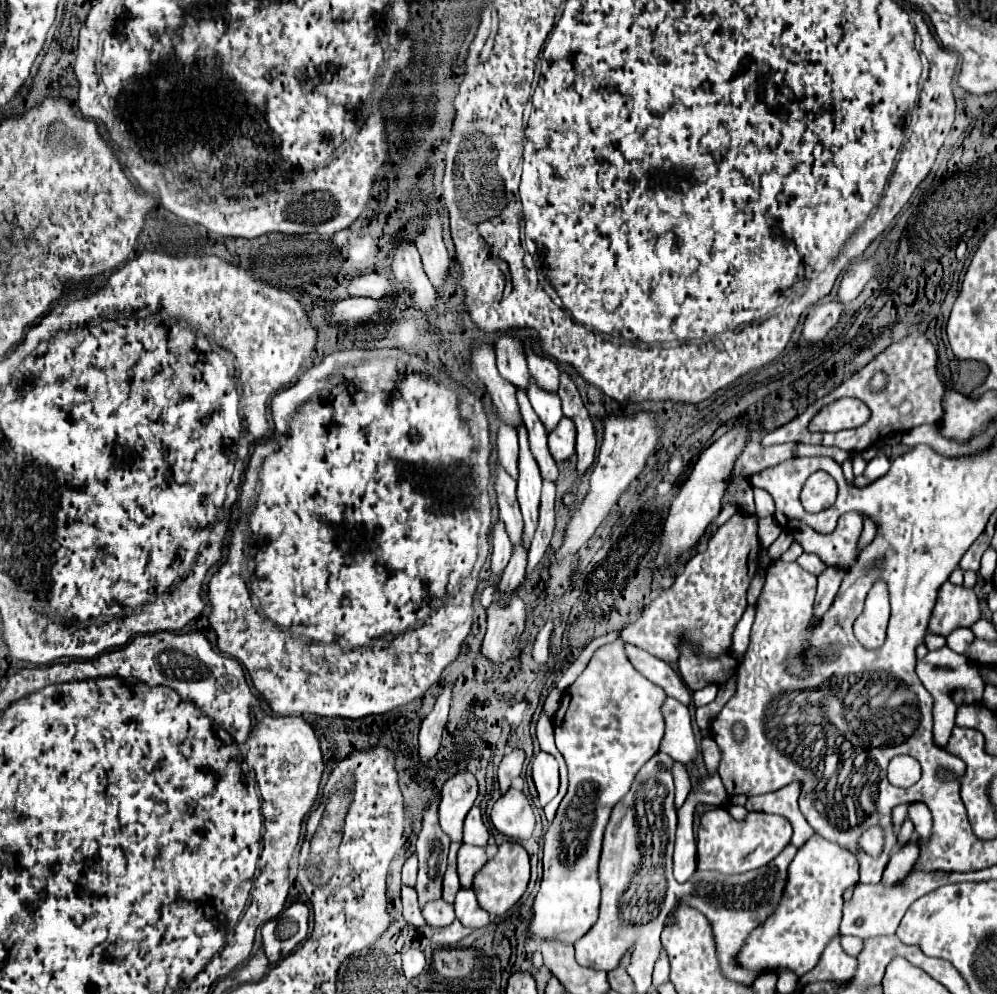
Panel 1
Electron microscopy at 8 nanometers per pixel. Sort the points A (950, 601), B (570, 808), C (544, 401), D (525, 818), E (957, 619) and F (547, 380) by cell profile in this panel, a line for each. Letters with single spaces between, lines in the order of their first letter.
A E
B
C
D
F

